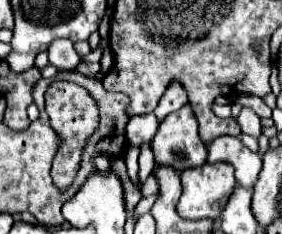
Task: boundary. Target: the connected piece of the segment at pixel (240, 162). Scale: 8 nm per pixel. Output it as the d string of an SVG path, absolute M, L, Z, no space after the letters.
M221 135L213 141L205 143L207 147L207 163L229 163L235 167L235 179L241 187L251 189L255 183L255 177L261 169L261 157L259 153L249 151L239 137L233 135Z

